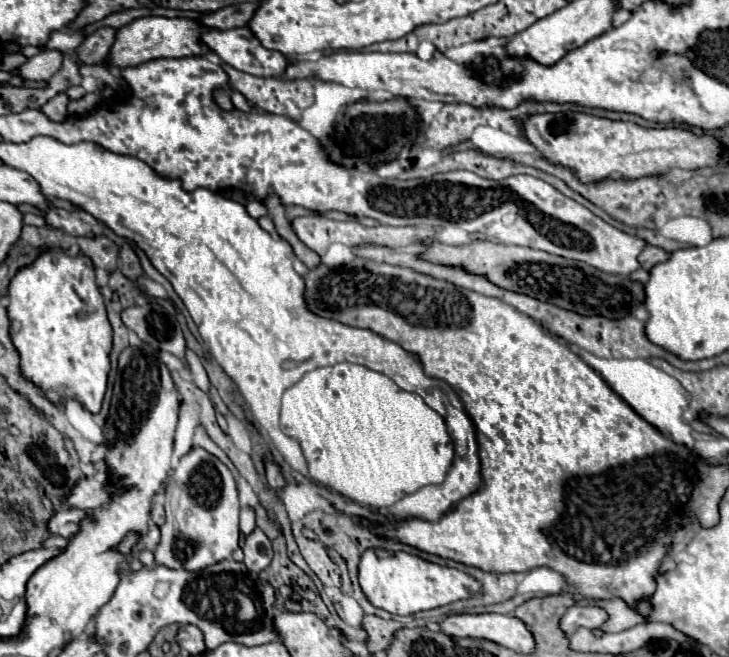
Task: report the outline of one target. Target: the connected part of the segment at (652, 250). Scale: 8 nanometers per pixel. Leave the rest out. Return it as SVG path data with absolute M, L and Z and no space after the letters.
M646 246L644 248L644 252L640 254L640 264L642 264L642 268L646 268L646 270L650 270L652 266L656 266L658 262L664 262L668 258L668 252L664 252L662 248L658 248L658 246Z

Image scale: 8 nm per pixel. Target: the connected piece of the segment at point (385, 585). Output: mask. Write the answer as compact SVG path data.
M366 550L360 558L358 580L360 580L362 592L366 594L372 606L382 608L390 614L398 614L398 616L408 616L408 614L416 614L422 610L438 608L438 606L468 598L476 592L482 592L482 584L474 580L472 576L456 568L432 564L428 560L422 560L406 552Z

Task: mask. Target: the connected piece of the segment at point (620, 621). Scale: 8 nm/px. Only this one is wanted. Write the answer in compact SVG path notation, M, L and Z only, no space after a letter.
M616 598L614 600L600 600L600 602L594 602L594 604L602 606L610 614L608 622L600 626L604 632L622 632L626 628L632 628L636 624L636 618L642 618L634 610L630 610L626 606L626 602L616 600Z

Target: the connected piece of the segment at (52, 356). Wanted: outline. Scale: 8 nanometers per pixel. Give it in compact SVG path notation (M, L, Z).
M48 250L30 266L18 270L8 286L10 338L20 354L20 370L26 380L38 386L50 402L64 406L74 398L92 414L98 414L108 388L112 330L106 318L104 300L94 278L94 264L86 256L68 256L64 250Z

